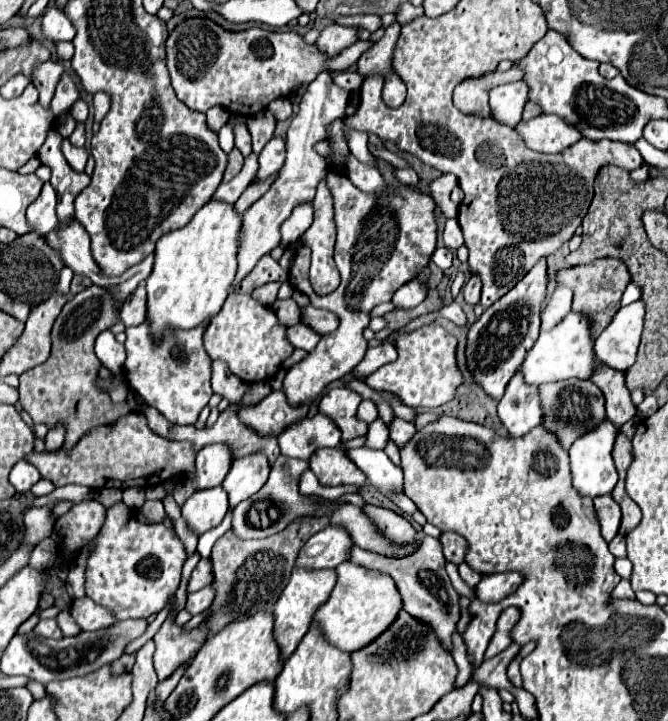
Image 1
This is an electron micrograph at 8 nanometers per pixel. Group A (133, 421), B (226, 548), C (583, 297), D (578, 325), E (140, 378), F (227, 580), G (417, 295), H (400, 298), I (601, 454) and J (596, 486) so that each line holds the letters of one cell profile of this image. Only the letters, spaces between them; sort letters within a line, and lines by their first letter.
A
B F
C
D
E
G H
I J

